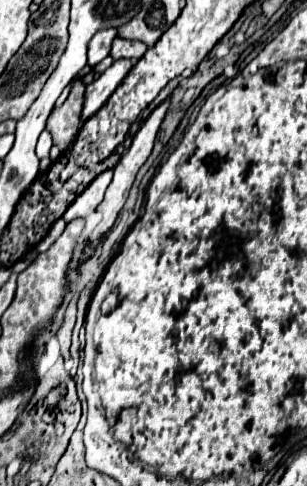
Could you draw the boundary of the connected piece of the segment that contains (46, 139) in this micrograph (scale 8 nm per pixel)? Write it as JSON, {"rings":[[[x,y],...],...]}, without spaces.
{"rings":[[[42,131],[40,137],[38,137],[38,145],[36,145],[36,155],[42,159],[42,157],[48,157],[50,155],[50,147],[52,147],[52,137],[50,133]]]}

